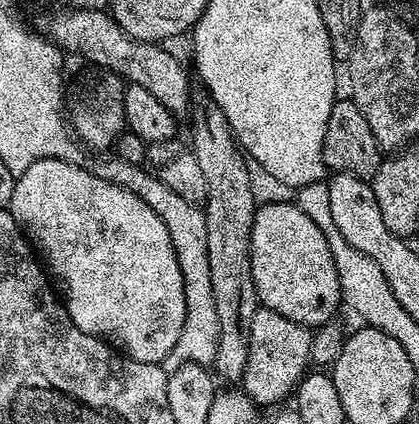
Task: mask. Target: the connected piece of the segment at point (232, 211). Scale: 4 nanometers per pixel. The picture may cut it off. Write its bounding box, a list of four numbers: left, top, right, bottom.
[190,92,258,384]

